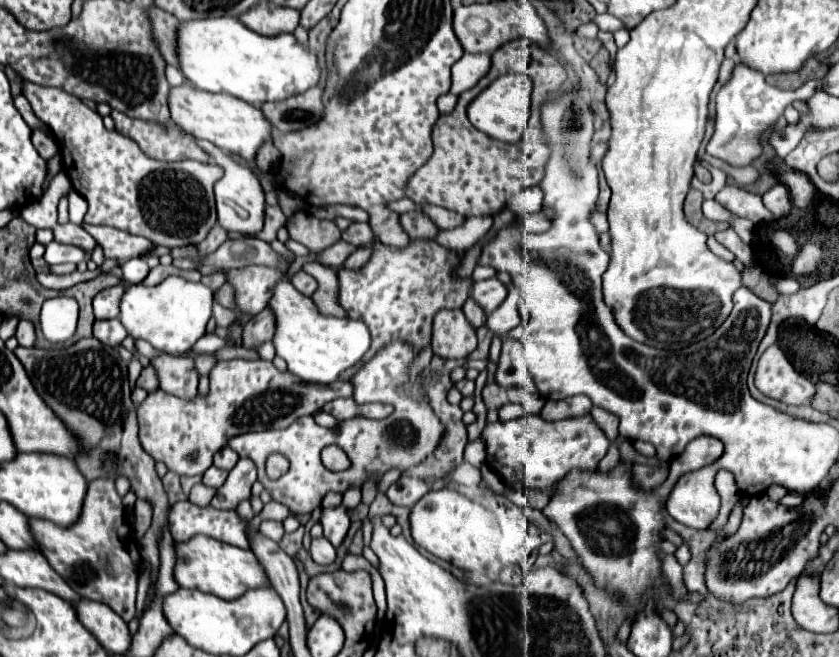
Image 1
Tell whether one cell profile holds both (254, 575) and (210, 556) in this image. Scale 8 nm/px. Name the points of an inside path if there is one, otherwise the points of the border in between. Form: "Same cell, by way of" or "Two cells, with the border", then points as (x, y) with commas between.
Same cell, by way of (229, 568), (216, 563)

